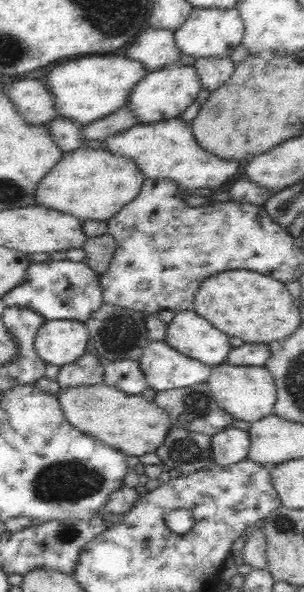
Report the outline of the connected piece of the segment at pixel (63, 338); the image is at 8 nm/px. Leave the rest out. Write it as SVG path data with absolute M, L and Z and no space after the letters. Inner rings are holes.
M76 320L45 321L34 338L39 358L57 366L73 364L87 350L90 334L86 323Z

